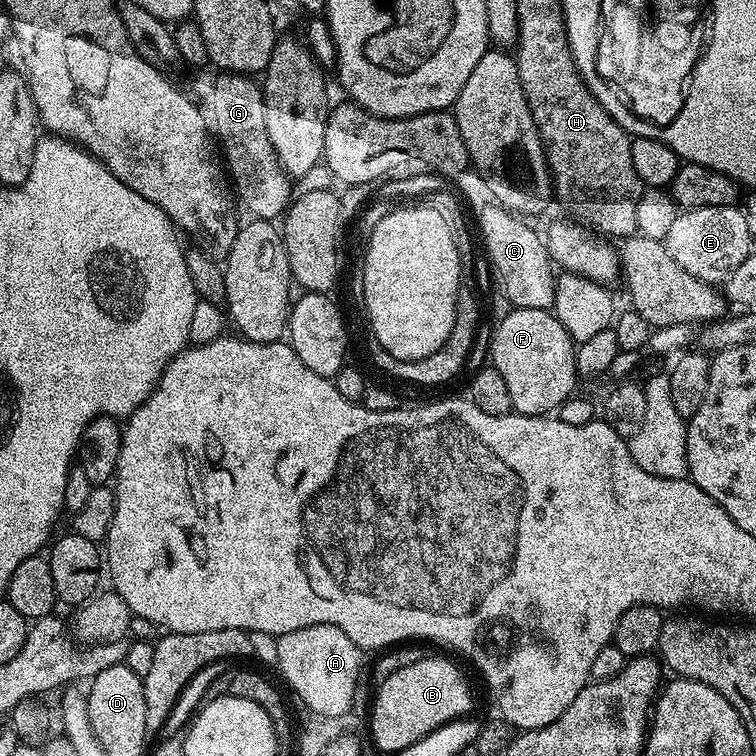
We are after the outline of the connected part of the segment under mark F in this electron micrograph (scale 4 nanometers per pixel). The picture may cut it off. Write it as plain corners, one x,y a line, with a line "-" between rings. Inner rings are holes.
512,308
500,320
492,336
491,367
502,374
510,389
512,412
521,416
546,416
555,413
577,390
576,344
566,334
562,322
546,308

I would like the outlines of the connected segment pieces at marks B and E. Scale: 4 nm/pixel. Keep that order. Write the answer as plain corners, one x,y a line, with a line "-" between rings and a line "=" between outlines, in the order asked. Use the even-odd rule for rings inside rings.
425,654
411,666
402,666
402,670
394,670
386,682
375,689
376,701
372,704
372,740
387,754
393,754
404,747
413,746
432,731
438,730
443,724
452,720
467,717
472,711
472,688
464,677
464,672
452,660
444,656
=
736,204
685,208
677,211
670,230
666,230
663,242
670,258
674,258
674,262
678,262
678,266
682,266
682,270
686,270
686,274
694,274
696,280
704,280
707,284
716,286
727,280
729,274
734,270
738,270
738,266
742,266
742,262
746,262
748,253
753,251
752,228
748,223
750,220
744,208

